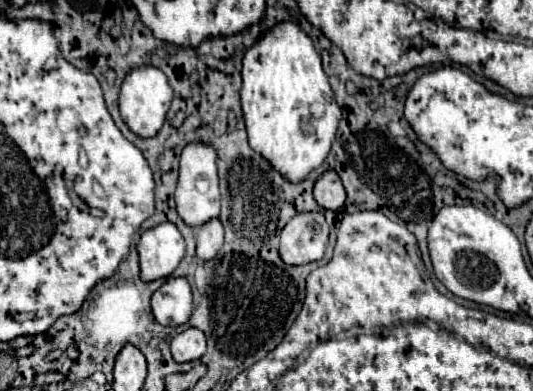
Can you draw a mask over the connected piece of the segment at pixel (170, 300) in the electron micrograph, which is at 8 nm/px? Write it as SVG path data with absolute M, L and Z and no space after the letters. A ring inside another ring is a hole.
M170 277L152 295L152 313L160 325L178 327L192 315L192 289L184 277Z

